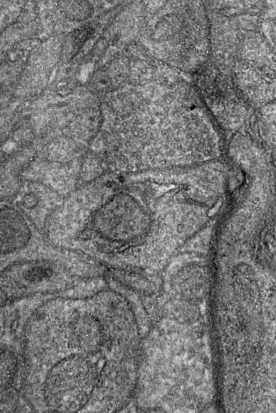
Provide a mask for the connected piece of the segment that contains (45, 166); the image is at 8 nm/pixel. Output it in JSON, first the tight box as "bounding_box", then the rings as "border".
{"bounding_box":[20,155,82,198],"border":[[[38,155],[21,171],[20,176],[23,182],[40,182],[66,198],[80,187],[81,167],[82,158],[56,163]]]}

